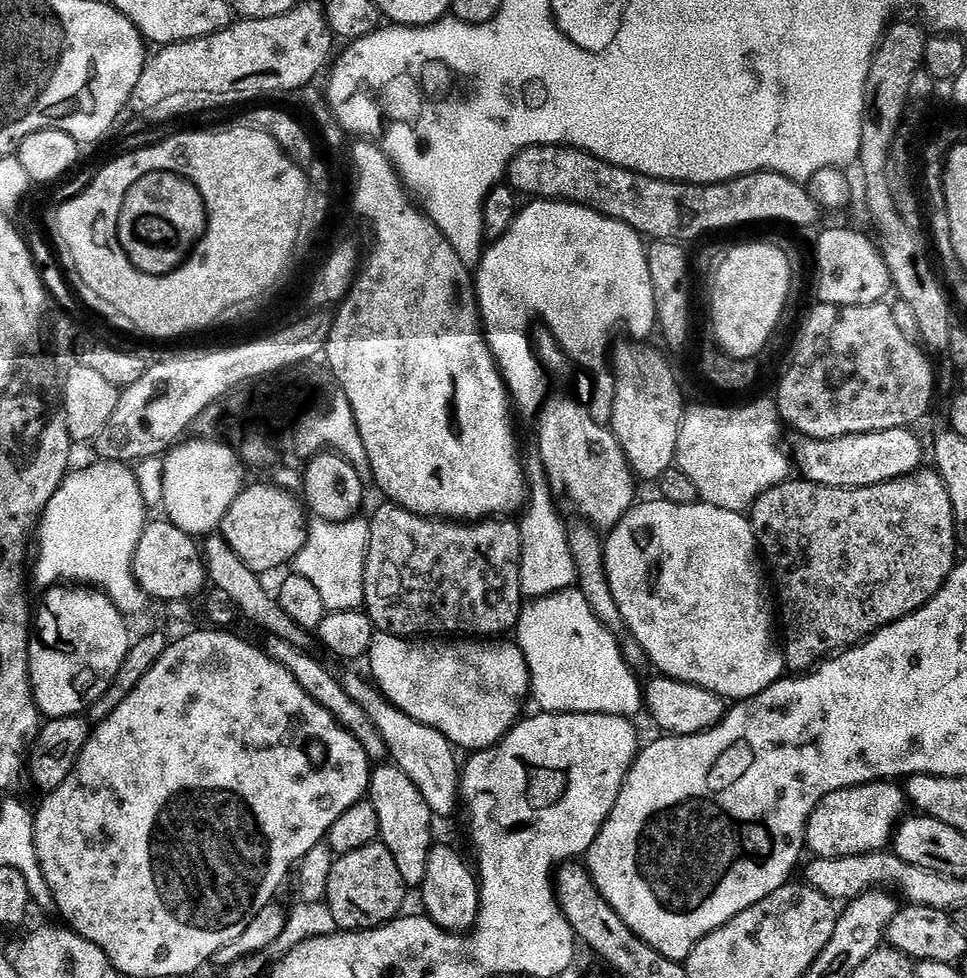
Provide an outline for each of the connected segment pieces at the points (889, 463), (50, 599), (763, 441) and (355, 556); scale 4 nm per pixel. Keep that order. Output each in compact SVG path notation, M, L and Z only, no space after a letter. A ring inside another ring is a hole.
M895 428L881 432L867 432L853 436L839 436L829 440L801 439L794 452L794 460L800 463L799 475L805 480L822 486L861 488L909 476L921 467L920 459L926 456L926 448L920 445L912 428Z
M53 586L43 593L40 609L34 612L36 629L31 629L28 642L30 654L30 682L41 717L65 720L68 716L87 713L106 694L106 690L120 673L122 662L133 637L128 636L129 621L114 606L111 598L88 586Z
M775 399L768 400L752 400L749 404L744 404L741 408L723 408L720 404L700 404L697 408L689 407L684 413L684 417L680 419L680 429L678 430L678 444L676 446L676 462L675 467L682 470L682 474L686 474L686 478L690 478L690 482L694 482L697 497L703 503L710 506L718 506L722 510L730 510L731 512L747 513L751 509L752 504L762 494L766 494L766 490L770 490L774 486L784 483L789 479L788 460L790 464L790 456L784 453L784 448L780 445L780 428L782 429L782 421L780 412L776 408Z
M316 518L312 522L312 525L307 525L302 543L295 549L295 575L310 578L310 582L314 582L328 612L345 612L351 608L363 609L364 555L368 552L369 521L358 518L338 521Z

